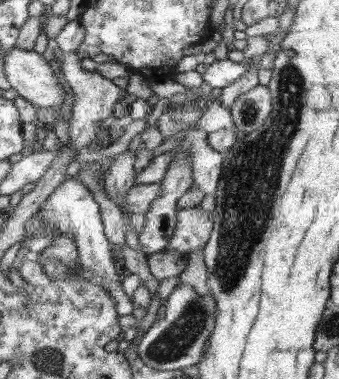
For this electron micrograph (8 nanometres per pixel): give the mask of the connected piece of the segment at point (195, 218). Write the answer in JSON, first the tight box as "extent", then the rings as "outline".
{"extent":[165,205,214,256],"outline":[[[189,205],[189,207],[178,208],[176,215],[178,221],[165,249],[181,251],[184,255],[189,256],[190,252],[204,248],[214,227],[214,213],[204,211],[199,205]]]}

